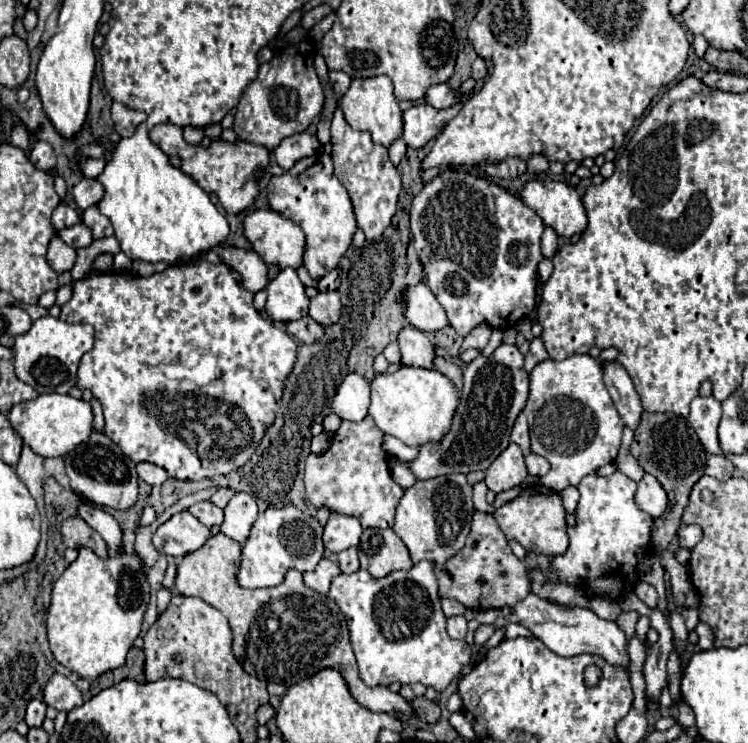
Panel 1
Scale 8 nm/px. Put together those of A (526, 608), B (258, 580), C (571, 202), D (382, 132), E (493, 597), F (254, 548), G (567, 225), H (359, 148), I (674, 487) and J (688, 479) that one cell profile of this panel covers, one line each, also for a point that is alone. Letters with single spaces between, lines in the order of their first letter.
A
B F
C G
D
E
H
I J

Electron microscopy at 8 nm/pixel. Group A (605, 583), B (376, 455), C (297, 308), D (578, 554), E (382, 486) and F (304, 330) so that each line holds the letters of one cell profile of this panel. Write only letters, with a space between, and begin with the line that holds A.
A D
B E
C
F

